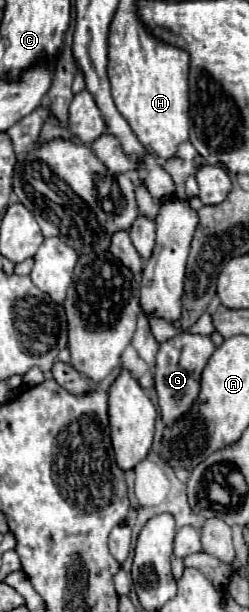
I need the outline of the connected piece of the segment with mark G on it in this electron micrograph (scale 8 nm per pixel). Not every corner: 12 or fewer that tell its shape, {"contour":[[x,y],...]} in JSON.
{"contour":[[181,334],[159,344],[155,388],[163,422],[179,420],[199,394],[215,346]]}

